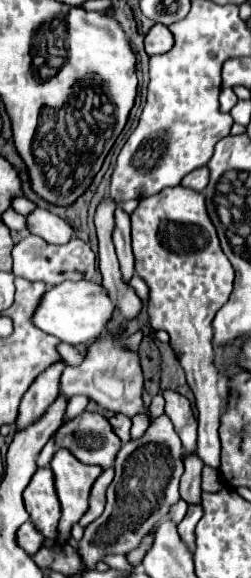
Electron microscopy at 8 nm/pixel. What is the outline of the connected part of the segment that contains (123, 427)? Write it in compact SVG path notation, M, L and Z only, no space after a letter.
M113 415L109 419L115 435L121 439L121 443L127 443L129 441L129 429L131 429L131 419L125 417L125 415Z

